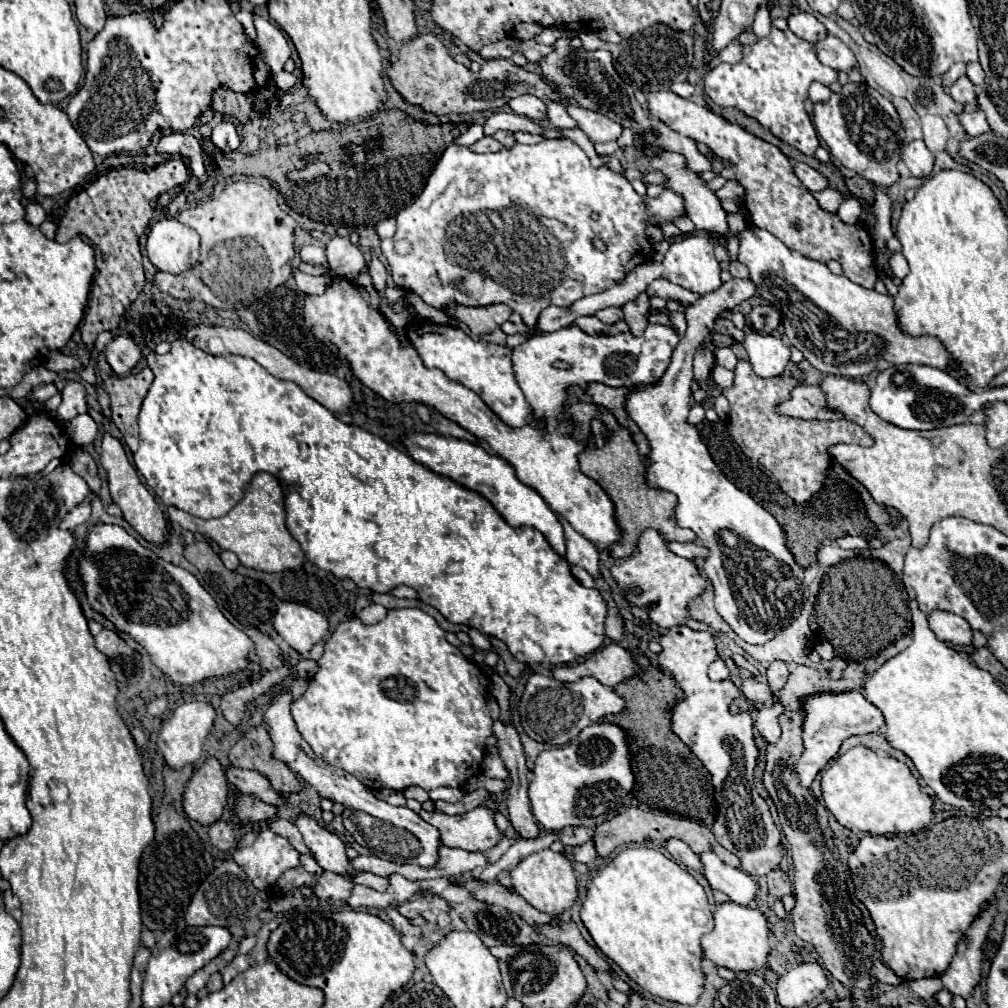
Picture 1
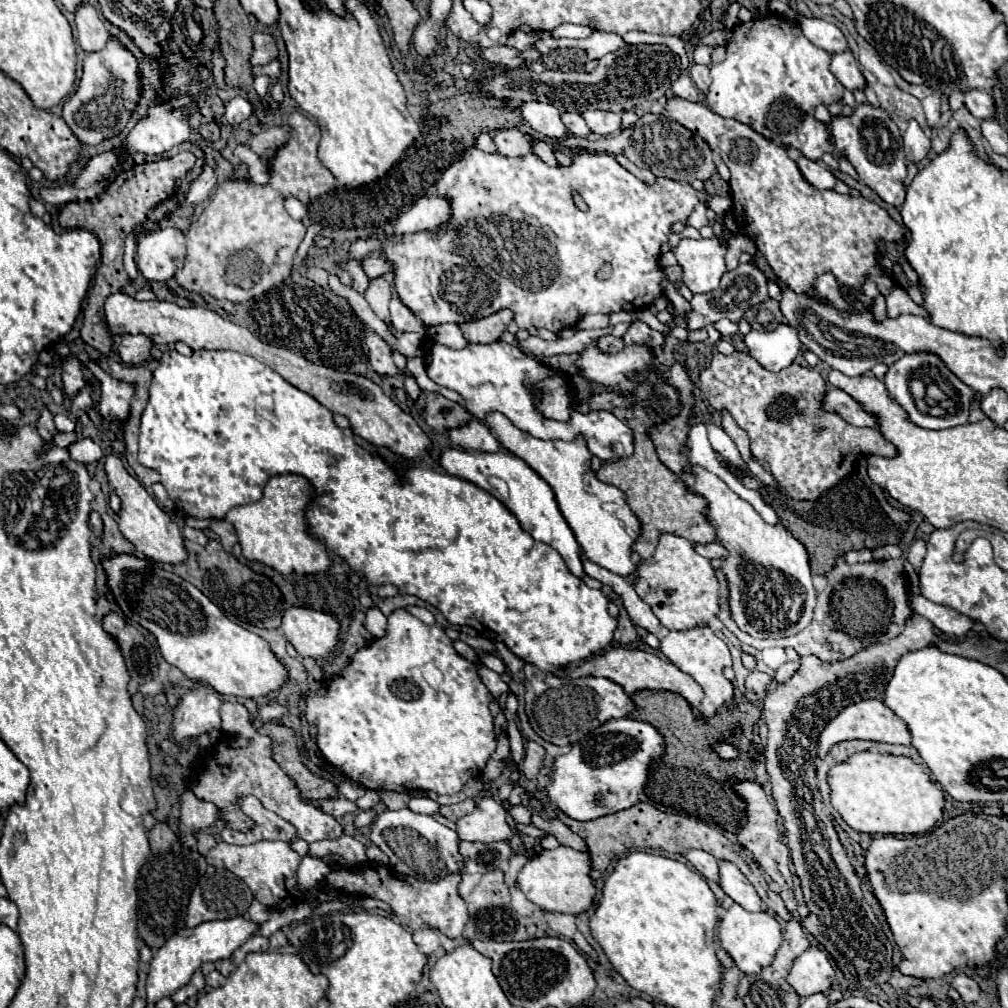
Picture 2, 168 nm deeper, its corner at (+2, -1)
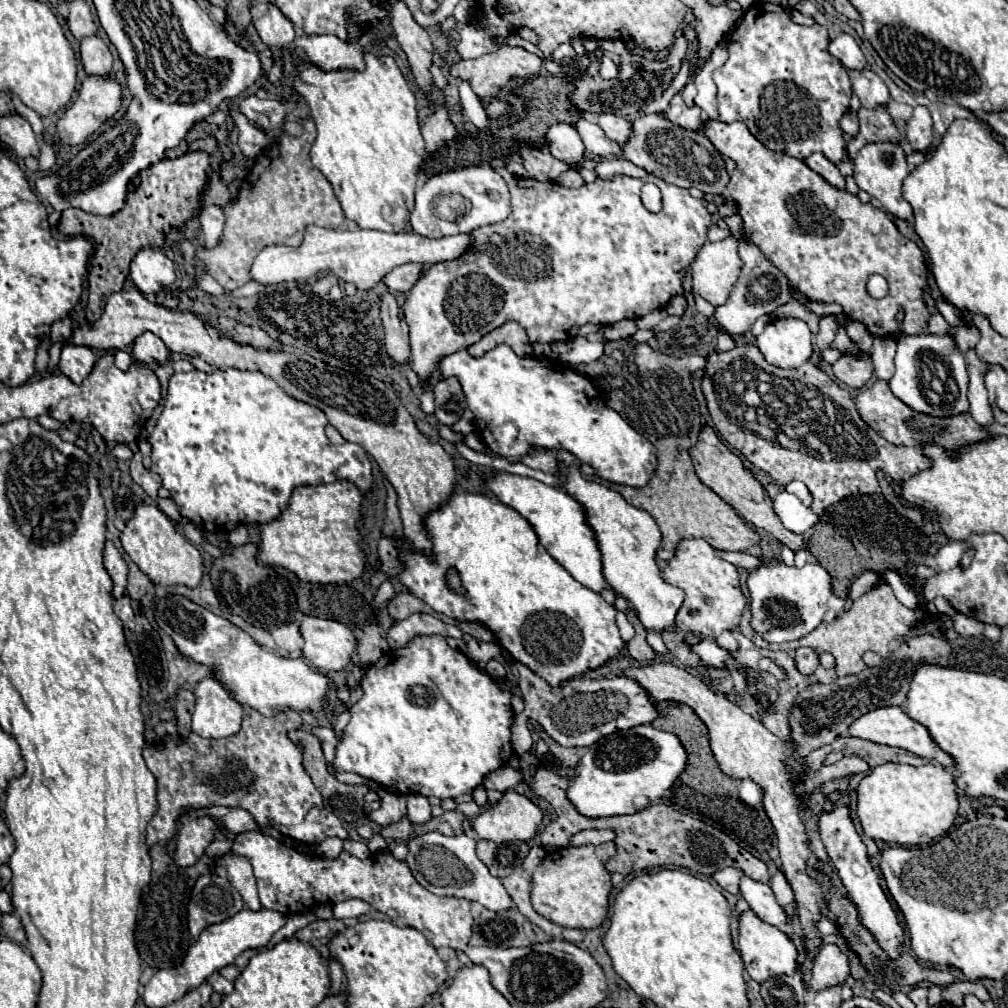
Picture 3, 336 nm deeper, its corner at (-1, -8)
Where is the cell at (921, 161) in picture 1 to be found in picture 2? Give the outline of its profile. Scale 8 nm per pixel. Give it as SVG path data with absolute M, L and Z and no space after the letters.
M915 119L909 121L909 127L903 135L903 147L905 147L905 155L907 155L907 161L913 161L913 163L919 163L927 157L927 151L931 147L931 139L923 133L923 129L919 127L919 123Z

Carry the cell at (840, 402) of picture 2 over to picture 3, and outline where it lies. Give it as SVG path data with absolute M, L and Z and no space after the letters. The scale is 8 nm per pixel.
M876 380L870 388L860 392L858 396L854 396L854 406L858 408L858 414L862 416L862 420L866 424L870 424L870 428L874 428L874 432L878 432L890 444L916 446L920 442L936 442L948 450L958 450L966 444L988 438L988 430L982 428L980 424L976 424L970 414L960 414L954 418L932 418L932 416L914 412L912 408L908 408L902 400L898 400L890 392L888 382L884 382L884 380Z

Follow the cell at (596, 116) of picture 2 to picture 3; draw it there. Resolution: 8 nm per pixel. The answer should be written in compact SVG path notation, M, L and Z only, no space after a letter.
M600 114L598 116L598 126L606 132L606 136L618 144L626 142L630 136L630 124L614 114Z

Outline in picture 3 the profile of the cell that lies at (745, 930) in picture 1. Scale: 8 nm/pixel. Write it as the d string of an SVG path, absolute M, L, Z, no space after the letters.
M752 910L740 914L738 920L738 952L742 956L744 968L756 982L764 982L776 974L794 974L796 970L796 946L794 942L776 926L762 922Z

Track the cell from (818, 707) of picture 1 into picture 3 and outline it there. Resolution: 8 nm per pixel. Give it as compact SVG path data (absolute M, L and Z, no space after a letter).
M890 706L890 708L876 708L864 716L860 716L858 720L854 720L848 728L848 736L856 736L856 738L862 738L862 740L870 740L870 742L876 742L876 744L886 744L886 746L894 746L894 748L904 748L916 756L922 756L922 758L932 758L936 762L940 762L942 766L954 766L952 764L952 758L948 754L944 754L930 738L928 730L914 722L912 718L908 718L904 714L902 708L898 706Z

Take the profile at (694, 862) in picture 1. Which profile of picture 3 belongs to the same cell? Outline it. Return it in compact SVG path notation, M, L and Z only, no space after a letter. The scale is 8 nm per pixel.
M722 868L712 874L712 878L730 894L738 894L738 882L740 882L742 872L738 868Z

